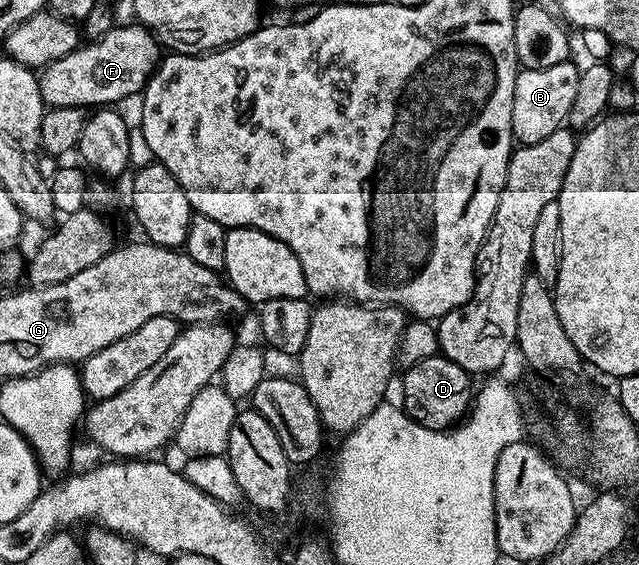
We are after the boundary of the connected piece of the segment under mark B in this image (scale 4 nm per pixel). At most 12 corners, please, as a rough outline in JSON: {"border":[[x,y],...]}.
{"border":[[580,68],[523,69],[511,133],[545,141],[566,124]]}

